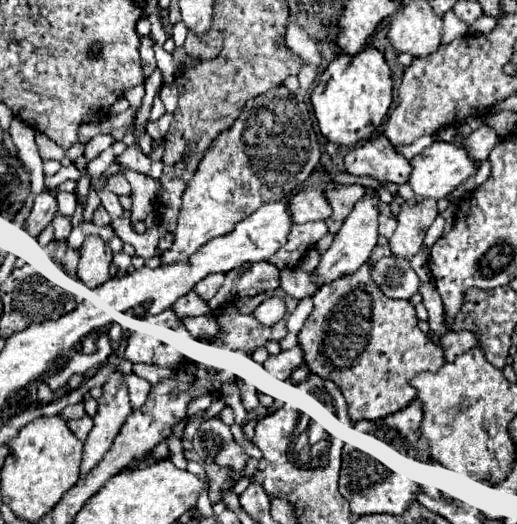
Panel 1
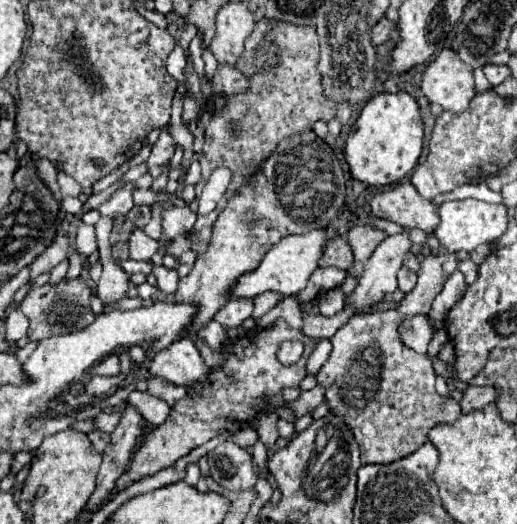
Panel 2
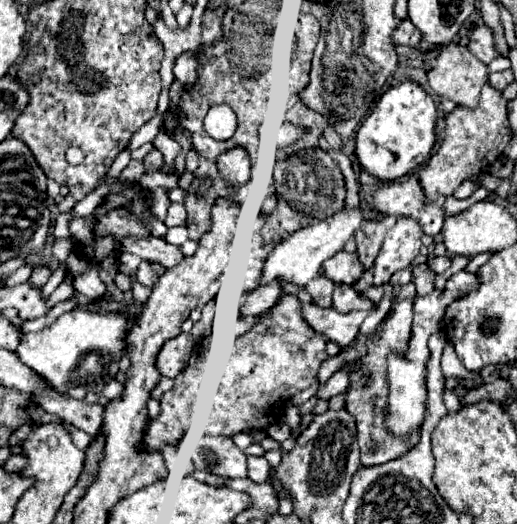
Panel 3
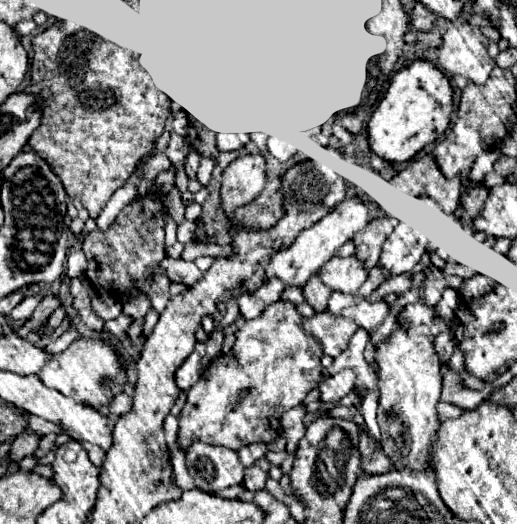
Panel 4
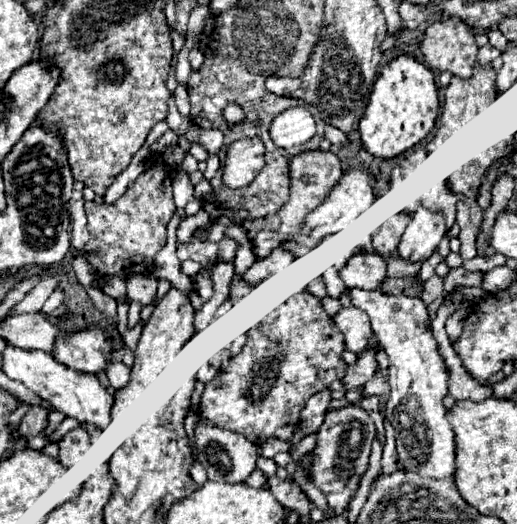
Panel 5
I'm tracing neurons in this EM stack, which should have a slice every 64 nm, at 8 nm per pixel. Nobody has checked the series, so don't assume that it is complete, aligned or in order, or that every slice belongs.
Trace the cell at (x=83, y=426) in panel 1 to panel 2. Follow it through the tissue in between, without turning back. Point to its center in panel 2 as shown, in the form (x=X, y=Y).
(x=99, y=440)

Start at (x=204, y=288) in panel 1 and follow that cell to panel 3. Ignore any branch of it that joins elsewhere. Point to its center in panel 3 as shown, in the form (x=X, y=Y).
(x=256, y=303)

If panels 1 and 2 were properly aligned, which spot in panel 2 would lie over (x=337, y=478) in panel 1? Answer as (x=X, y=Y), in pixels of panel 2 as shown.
(x=348, y=513)

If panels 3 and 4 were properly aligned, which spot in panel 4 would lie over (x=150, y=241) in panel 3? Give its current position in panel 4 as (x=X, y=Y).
(x=159, y=260)

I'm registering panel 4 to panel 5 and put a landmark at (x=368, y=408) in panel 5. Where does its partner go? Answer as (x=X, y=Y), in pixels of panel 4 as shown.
(x=356, y=414)

